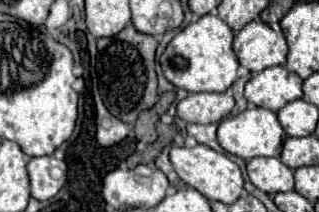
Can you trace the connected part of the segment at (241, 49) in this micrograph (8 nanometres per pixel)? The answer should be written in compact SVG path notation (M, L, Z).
M261 20L249 22L235 34L233 50L239 64L251 72L263 72L269 66L283 66L287 60L285 36Z

